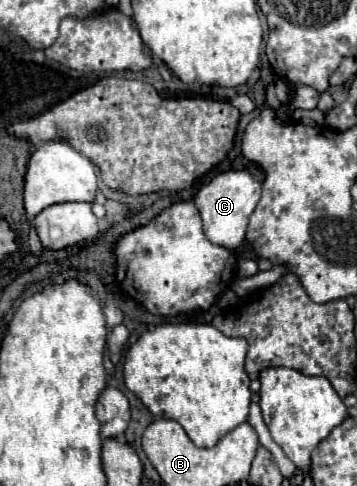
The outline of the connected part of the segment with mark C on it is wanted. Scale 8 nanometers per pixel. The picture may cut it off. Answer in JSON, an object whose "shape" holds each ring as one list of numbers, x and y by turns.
{"shape":[[226,171,216,175,210,183,206,183,194,197,194,203,202,215,206,237,212,243,226,249,240,247,246,235,248,219,260,201,260,191,262,185,248,171]]}

